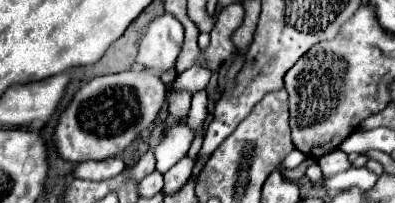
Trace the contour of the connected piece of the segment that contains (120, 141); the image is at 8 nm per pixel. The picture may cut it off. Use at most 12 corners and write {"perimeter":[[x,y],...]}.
{"perimeter":[[155,71],[91,79],[53,129],[71,163],[115,157],[155,123]]}

